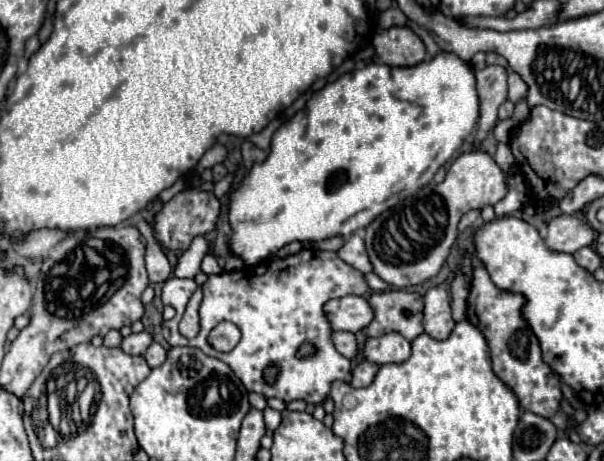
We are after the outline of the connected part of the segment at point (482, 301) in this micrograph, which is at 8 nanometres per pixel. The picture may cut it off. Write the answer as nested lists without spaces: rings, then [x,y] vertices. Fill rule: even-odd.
[[[481,266],[473,270],[473,282],[471,282],[471,292],[467,298],[467,320],[481,330],[489,344],[491,352],[491,364],[495,376],[507,384],[513,394],[519,400],[519,406],[523,410],[529,410],[537,416],[543,418],[553,418],[553,414],[559,410],[561,402],[561,382],[559,378],[551,372],[551,368],[543,362],[541,358],[541,348],[527,326],[527,322],[521,318],[521,306],[523,306],[523,296],[521,294],[511,294],[499,290],[491,278],[489,272]]]

